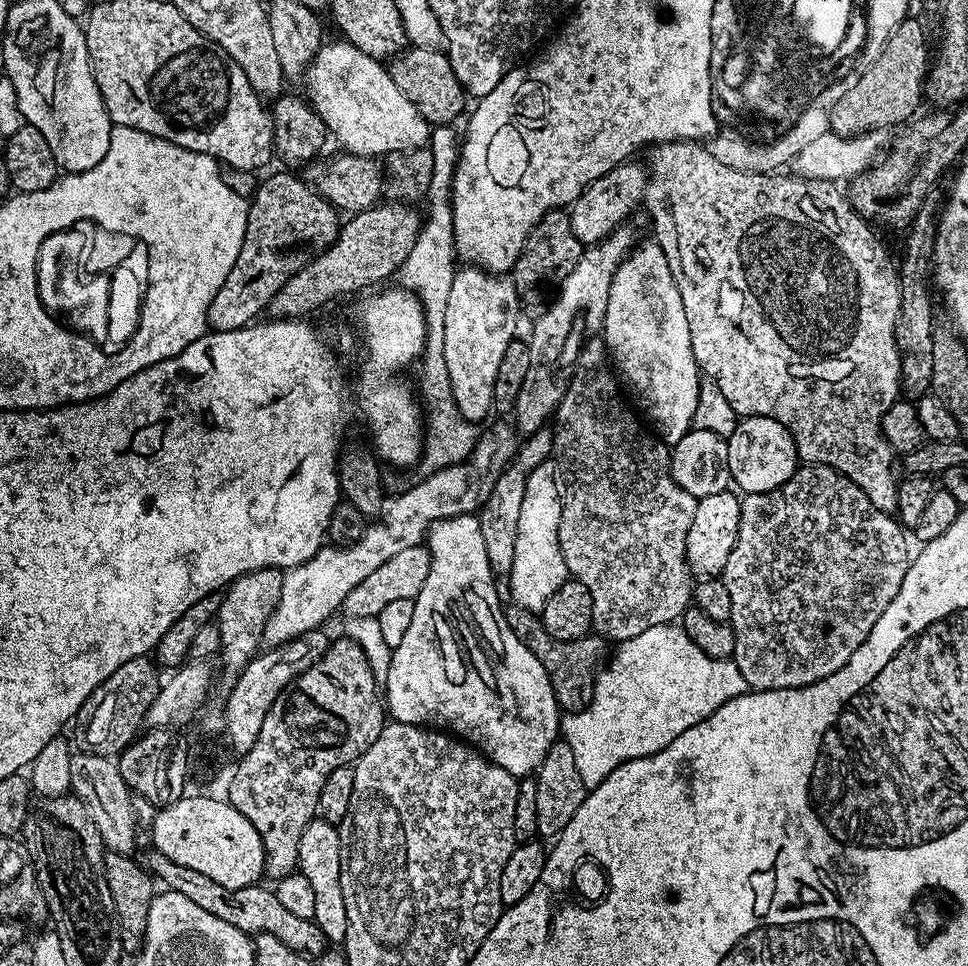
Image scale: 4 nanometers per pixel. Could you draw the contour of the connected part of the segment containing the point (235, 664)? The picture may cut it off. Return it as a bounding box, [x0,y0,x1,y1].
[214,568,284,678]

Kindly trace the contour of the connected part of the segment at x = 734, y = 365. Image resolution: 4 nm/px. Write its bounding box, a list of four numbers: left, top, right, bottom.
[642,140,902,513]

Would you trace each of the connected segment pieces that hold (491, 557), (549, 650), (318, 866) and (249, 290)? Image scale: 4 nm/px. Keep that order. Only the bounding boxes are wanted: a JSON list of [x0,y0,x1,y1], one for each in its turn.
[[478,430,554,578],[504,602,605,713],[298,818,346,942],[207,172,342,332]]

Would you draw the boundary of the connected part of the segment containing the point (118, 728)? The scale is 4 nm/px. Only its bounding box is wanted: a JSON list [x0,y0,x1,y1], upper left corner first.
[78,656,161,757]

